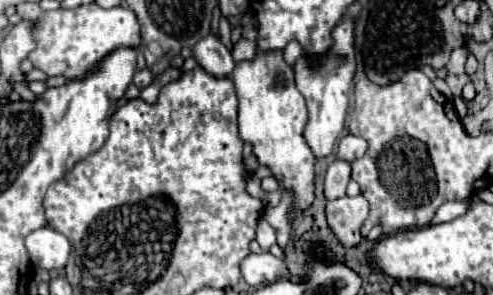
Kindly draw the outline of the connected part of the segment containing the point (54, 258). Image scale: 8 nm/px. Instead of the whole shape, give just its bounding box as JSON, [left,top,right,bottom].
[26,226,72,270]

